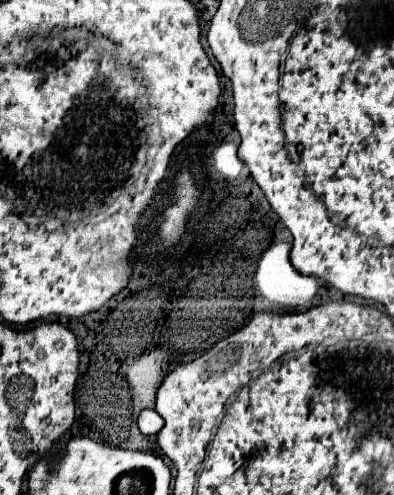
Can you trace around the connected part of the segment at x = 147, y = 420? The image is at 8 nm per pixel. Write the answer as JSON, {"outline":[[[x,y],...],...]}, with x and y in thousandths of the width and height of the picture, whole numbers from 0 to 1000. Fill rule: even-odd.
{"outline":[[[368,826],[368,830],[358,830],[348,855],[353,855],[358,875],[368,875],[368,879],[393,879],[393,875],[414,863],[414,846],[409,846],[409,838],[404,838],[398,830],[388,830],[388,826]]]}

